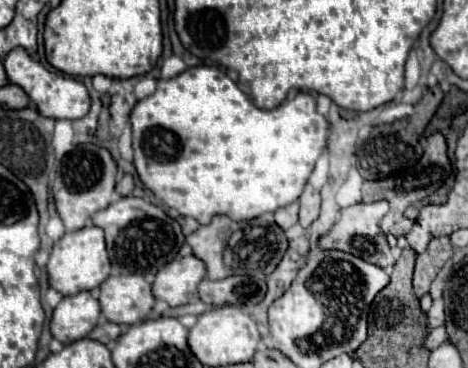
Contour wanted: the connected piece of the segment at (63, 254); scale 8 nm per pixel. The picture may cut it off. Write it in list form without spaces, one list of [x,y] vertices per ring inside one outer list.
[[[85,226],[81,230],[67,232],[51,248],[49,262],[47,262],[49,286],[63,296],[79,294],[83,290],[93,290],[93,288],[101,286],[101,282],[109,276],[109,270],[111,270],[111,264],[109,264],[109,256],[105,250],[103,230],[97,226]]]

